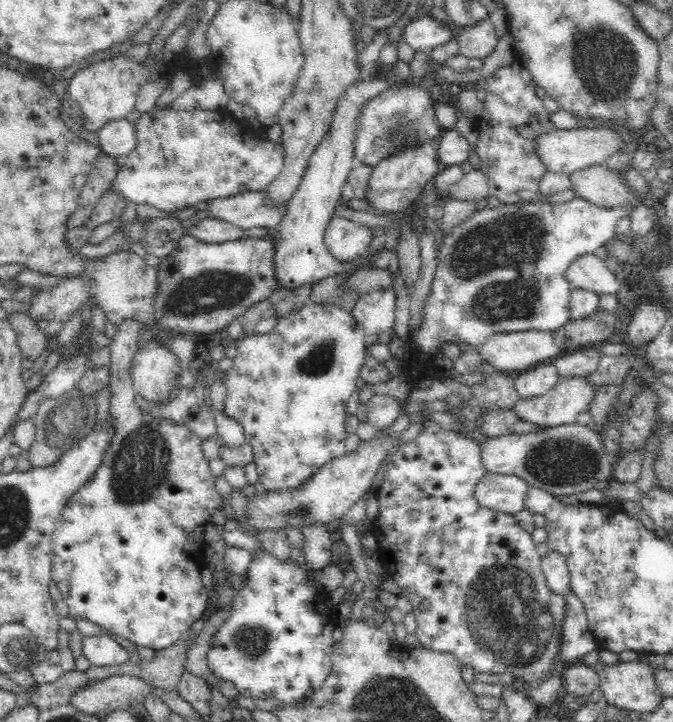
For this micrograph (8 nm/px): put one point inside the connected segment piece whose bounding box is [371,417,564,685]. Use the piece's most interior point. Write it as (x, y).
(490, 605)

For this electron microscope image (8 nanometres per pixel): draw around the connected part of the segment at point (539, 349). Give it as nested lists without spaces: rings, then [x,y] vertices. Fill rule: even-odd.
[[[532,329],[522,332],[506,332],[506,334],[494,334],[490,336],[480,348],[476,348],[487,364],[493,366],[503,374],[516,374],[533,368],[538,363],[550,362],[556,356],[561,355],[560,345],[554,339],[554,331]]]

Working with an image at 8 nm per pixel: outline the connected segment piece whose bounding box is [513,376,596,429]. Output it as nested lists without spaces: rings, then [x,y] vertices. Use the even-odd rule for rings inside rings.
[[[574,376],[560,379],[547,394],[530,399],[520,399],[519,404],[514,406],[513,412],[516,412],[523,420],[547,429],[572,425],[579,414],[586,413],[591,408],[595,400],[595,388],[596,385],[592,385],[584,377]]]

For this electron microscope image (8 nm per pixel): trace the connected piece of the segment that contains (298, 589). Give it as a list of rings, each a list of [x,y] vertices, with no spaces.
[[[263,546],[252,554],[248,574],[233,598],[233,611],[212,637],[207,665],[213,676],[228,684],[233,682],[236,690],[246,698],[277,698],[278,701],[293,702],[297,698],[310,698],[312,691],[320,688],[331,671],[335,624],[330,616],[334,611],[326,605],[324,592],[312,590],[307,585],[307,572],[298,569],[291,560],[278,563]]]

